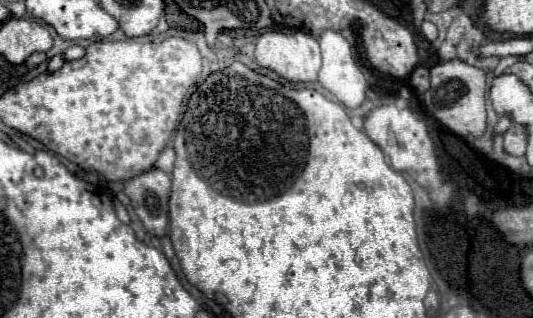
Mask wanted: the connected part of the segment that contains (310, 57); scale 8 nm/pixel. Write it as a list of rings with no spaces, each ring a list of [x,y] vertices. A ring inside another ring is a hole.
[[[265,31],[259,35],[257,45],[255,45],[255,61],[281,75],[283,79],[291,83],[309,83],[317,81],[317,73],[321,67],[321,53],[319,53],[319,43],[305,33],[305,31],[291,31],[291,33],[281,33],[281,31]]]

